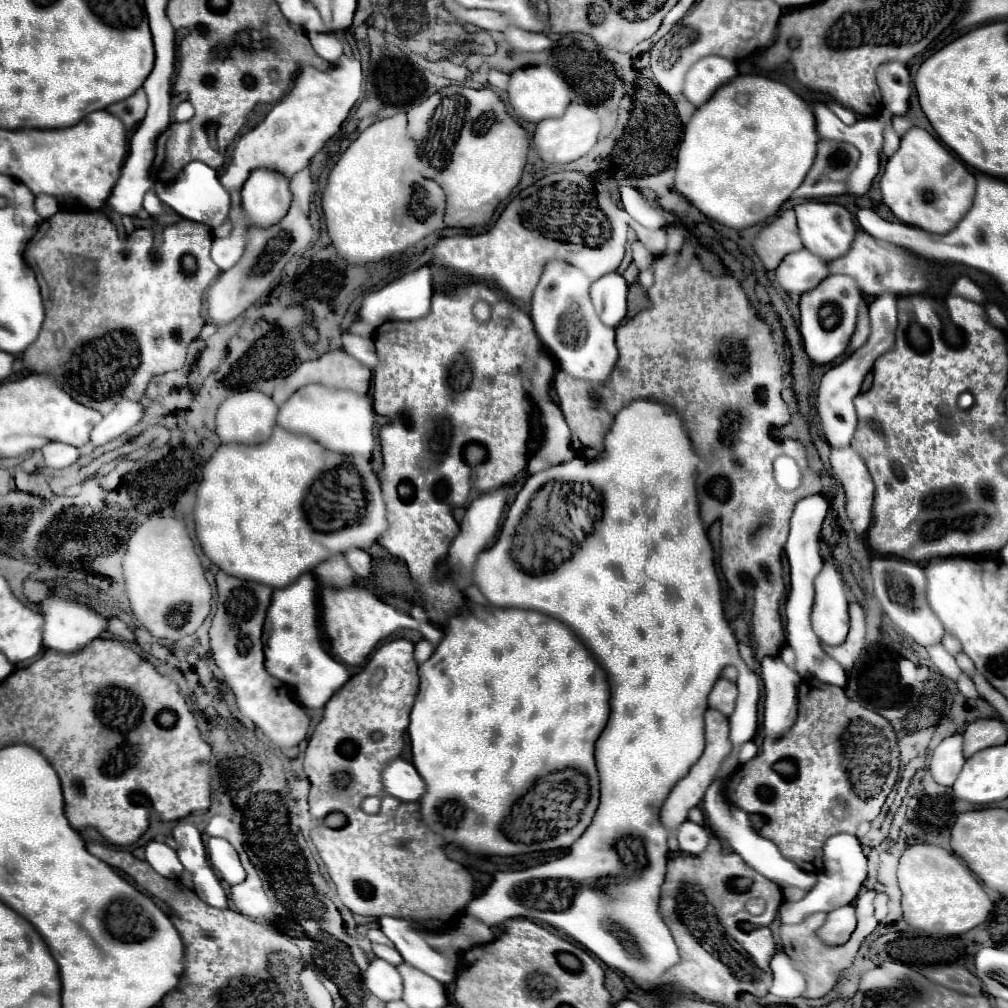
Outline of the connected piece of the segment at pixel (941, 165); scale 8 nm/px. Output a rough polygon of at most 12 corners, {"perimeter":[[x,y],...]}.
{"perimeter":[[903,135],[881,177],[901,223],[939,235],[975,177],[933,135]]}

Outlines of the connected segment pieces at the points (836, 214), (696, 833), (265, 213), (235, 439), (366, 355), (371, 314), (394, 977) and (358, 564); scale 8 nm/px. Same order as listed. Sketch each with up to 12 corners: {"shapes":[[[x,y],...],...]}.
{"shapes":[[[835,203],[795,205],[803,247],[833,261],[855,237]],[[685,821],[679,849],[691,855],[703,853],[713,833],[707,827],[691,827]],[[253,171],[241,189],[251,227],[287,215],[289,181]],[[261,391],[219,405],[221,443],[267,441],[277,405]],[[343,333],[343,349],[375,369],[377,355],[371,337]],[[431,269],[367,293],[359,317],[379,327],[429,313]],[[383,959],[365,971],[367,989],[389,1003],[401,999],[401,975]],[[349,549],[345,555],[351,569],[361,577],[371,571],[371,557],[363,549]]]}

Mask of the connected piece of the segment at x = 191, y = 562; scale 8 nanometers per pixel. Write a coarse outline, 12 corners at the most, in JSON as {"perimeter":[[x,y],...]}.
{"perimeter":[[153,515],[127,543],[135,617],[193,635],[211,587],[185,523]]}

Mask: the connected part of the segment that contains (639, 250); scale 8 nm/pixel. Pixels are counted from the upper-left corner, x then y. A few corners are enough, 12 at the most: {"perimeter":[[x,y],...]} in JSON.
{"perimeter":[[633,243],[633,263],[639,271],[647,269],[653,255],[643,243]]}

